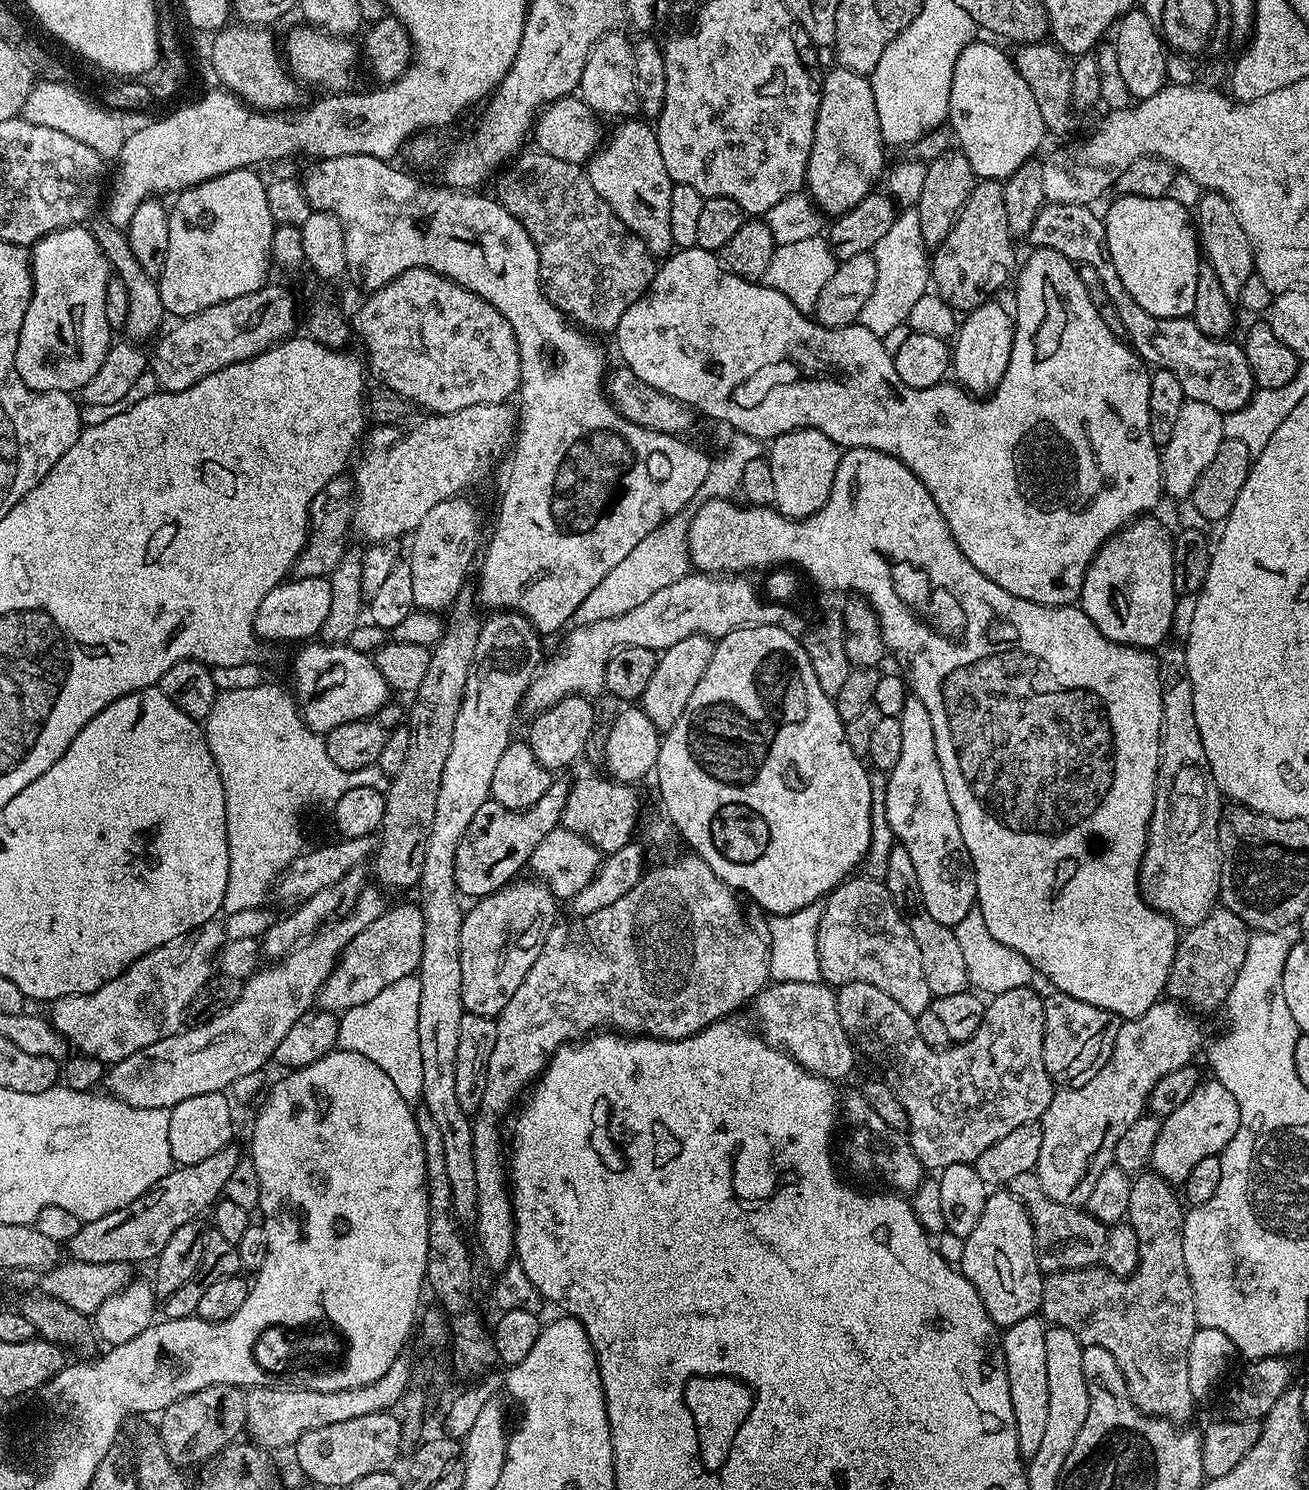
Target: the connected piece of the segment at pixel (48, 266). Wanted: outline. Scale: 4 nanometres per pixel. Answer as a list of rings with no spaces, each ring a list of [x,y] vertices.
[[[73,226],[58,228],[31,245],[32,297],[30,306],[26,306],[26,318],[22,318],[22,330],[18,334],[16,369],[22,382],[36,392],[79,393],[97,373],[102,358],[106,358],[113,343],[114,333],[106,322],[106,286],[110,269],[102,246],[95,243],[91,227]]]

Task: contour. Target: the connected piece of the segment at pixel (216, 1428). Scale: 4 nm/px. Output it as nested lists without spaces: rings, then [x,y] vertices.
[[[233,1384],[206,1386],[206,1390],[186,1394],[178,1398],[178,1402],[166,1406],[159,1413],[158,1420],[160,1440],[170,1462],[184,1470],[187,1464],[203,1465],[217,1456],[226,1445],[237,1443],[241,1439],[248,1427],[248,1398],[245,1389],[236,1388]]]

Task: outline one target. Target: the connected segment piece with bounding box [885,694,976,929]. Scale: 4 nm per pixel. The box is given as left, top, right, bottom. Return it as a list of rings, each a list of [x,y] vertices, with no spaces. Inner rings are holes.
[[[910,694],[906,698],[906,706],[902,706],[899,719],[902,726],[902,752],[898,764],[887,773],[886,818],[895,839],[902,846],[906,846],[910,859],[914,861],[926,910],[930,910],[930,915],[937,922],[955,929],[956,924],[966,918],[966,914],[973,912],[976,902],[976,879],[970,854],[966,850],[966,842],[962,842],[962,830],[958,830],[958,814],[954,814],[954,806],[950,806],[950,793],[946,791],[946,782],[942,778],[942,766],[938,762],[938,750],[934,746],[934,726],[930,722],[930,713],[917,696]]]

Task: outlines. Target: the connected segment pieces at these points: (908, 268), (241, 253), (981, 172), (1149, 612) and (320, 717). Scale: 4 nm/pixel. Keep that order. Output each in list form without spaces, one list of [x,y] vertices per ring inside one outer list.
[[[915,207],[897,211],[894,226],[890,226],[871,254],[874,266],[878,266],[878,276],[874,278],[870,299],[866,306],[862,306],[858,323],[866,326],[870,334],[884,337],[894,326],[907,324],[914,302],[918,302],[930,288],[930,250],[922,242],[922,225],[918,222]]]
[[[251,167],[239,168],[238,170],[230,170],[221,176],[210,178],[201,184],[195,184],[193,188],[185,188],[183,192],[175,197],[176,205],[171,205],[168,213],[168,233],[170,234],[170,242],[166,250],[166,262],[161,268],[158,277],[160,286],[160,297],[162,298],[162,306],[165,313],[176,315],[176,318],[183,318],[185,316],[193,316],[202,310],[206,310],[210,306],[214,306],[218,302],[226,302],[230,298],[242,298],[242,294],[250,294],[254,290],[263,288],[265,284],[269,283],[270,276],[268,276],[268,268],[270,269],[270,261],[272,258],[272,251],[270,250],[270,242],[272,235],[276,229],[276,224],[270,214],[270,206],[266,202],[266,184],[262,179],[260,181],[259,171],[253,170]]]
[[[980,38],[973,39],[966,45],[962,54],[958,54],[958,62],[954,62],[954,74],[950,82],[950,106],[947,123],[952,124],[959,151],[970,158],[970,166],[977,177],[983,180],[1003,182],[1028,160],[1033,159],[1046,137],[1046,129],[1042,122],[1042,110],[1038,110],[1038,102],[1034,102],[1034,94],[1030,86],[1026,86],[1026,78],[1017,70],[1013,57],[1008,56],[996,44],[987,44]]]
[[[1137,516],[1097,550],[1078,601],[1078,607],[1106,638],[1115,644],[1149,650],[1159,649],[1163,640],[1169,639],[1178,599],[1174,590],[1174,532],[1154,517]]]
[[[308,642],[301,648],[304,649],[292,664],[292,684],[296,687],[294,699],[300,716],[310,730],[326,734],[334,730],[334,726],[375,717],[379,709],[389,703],[390,689],[386,678],[382,678],[369,653],[359,652],[347,643]]]

